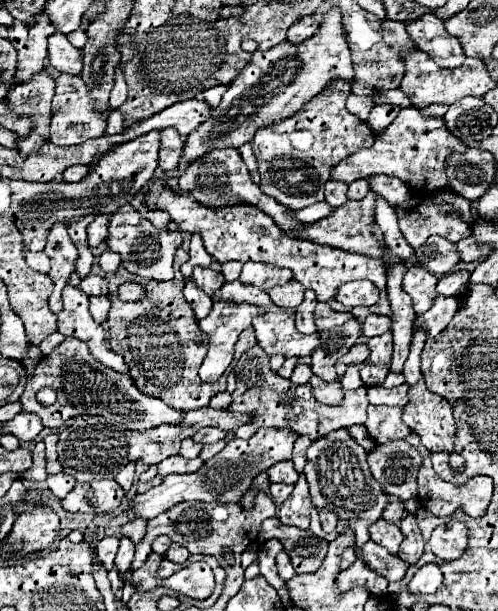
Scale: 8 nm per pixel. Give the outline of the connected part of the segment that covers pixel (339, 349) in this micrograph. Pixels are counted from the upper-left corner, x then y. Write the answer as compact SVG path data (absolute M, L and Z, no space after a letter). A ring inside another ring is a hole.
M353 318L349 322L345 322L339 328L333 330L325 330L321 336L321 344L317 346L317 350L311 354L311 368L313 374L319 376L325 382L335 382L337 374L335 374L335 362L349 352L349 348L353 344L357 344L357 338L361 336L361 324Z

